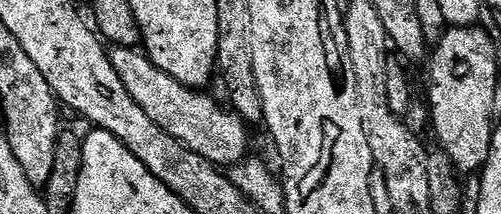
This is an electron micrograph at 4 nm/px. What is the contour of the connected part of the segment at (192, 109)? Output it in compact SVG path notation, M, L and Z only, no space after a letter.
M113 48L111 55L119 82L127 86L127 94L131 94L131 98L147 110L147 118L151 118L155 126L167 130L171 138L183 142L183 146L195 150L195 154L218 166L238 164L250 155L250 129L234 111L227 111L225 104L223 106L219 101L212 100L208 91L175 82L171 74L163 74L163 70L159 70L159 66L155 66L144 51L137 48Z

